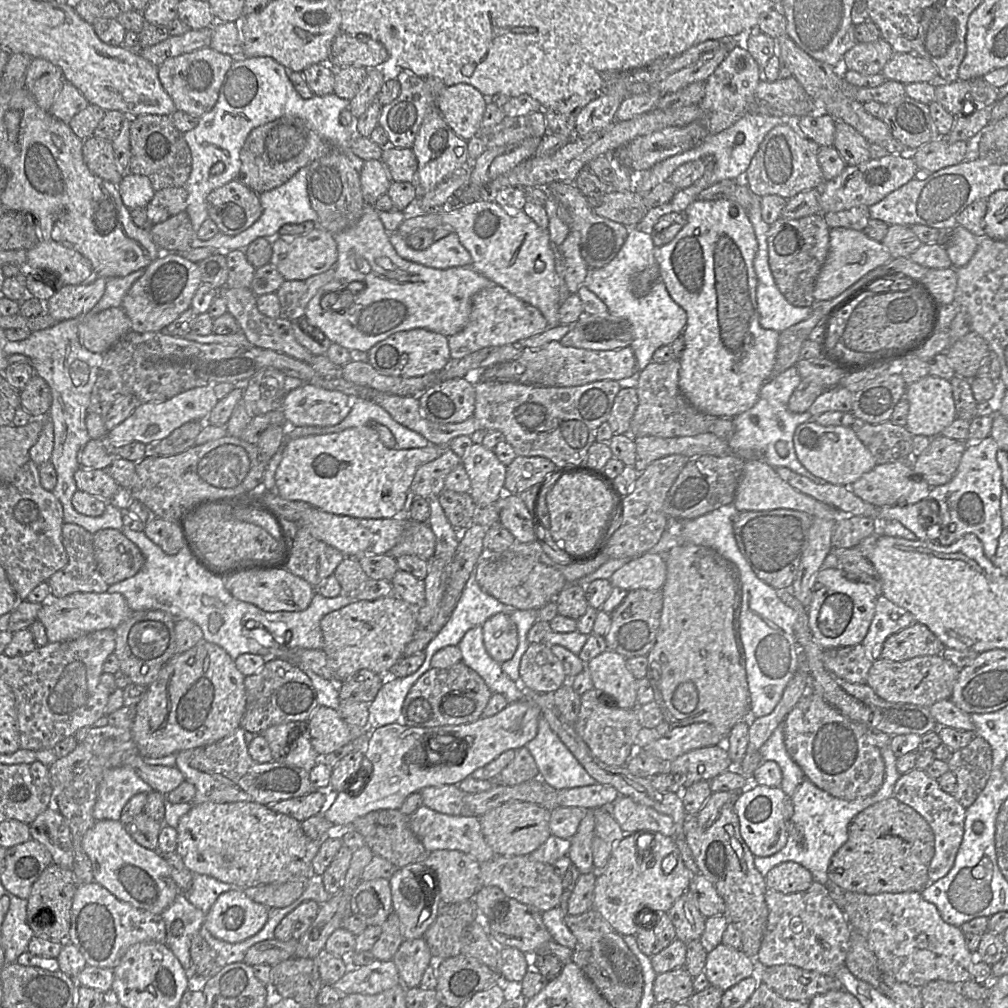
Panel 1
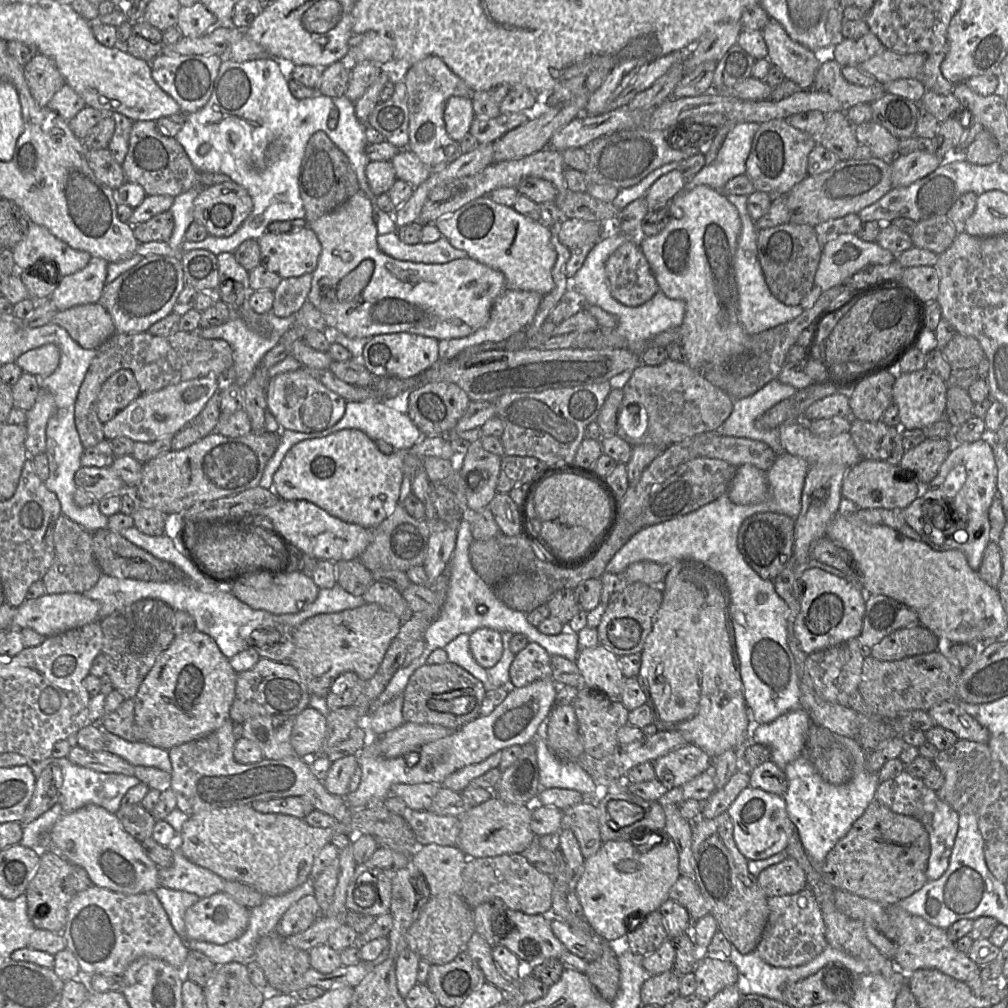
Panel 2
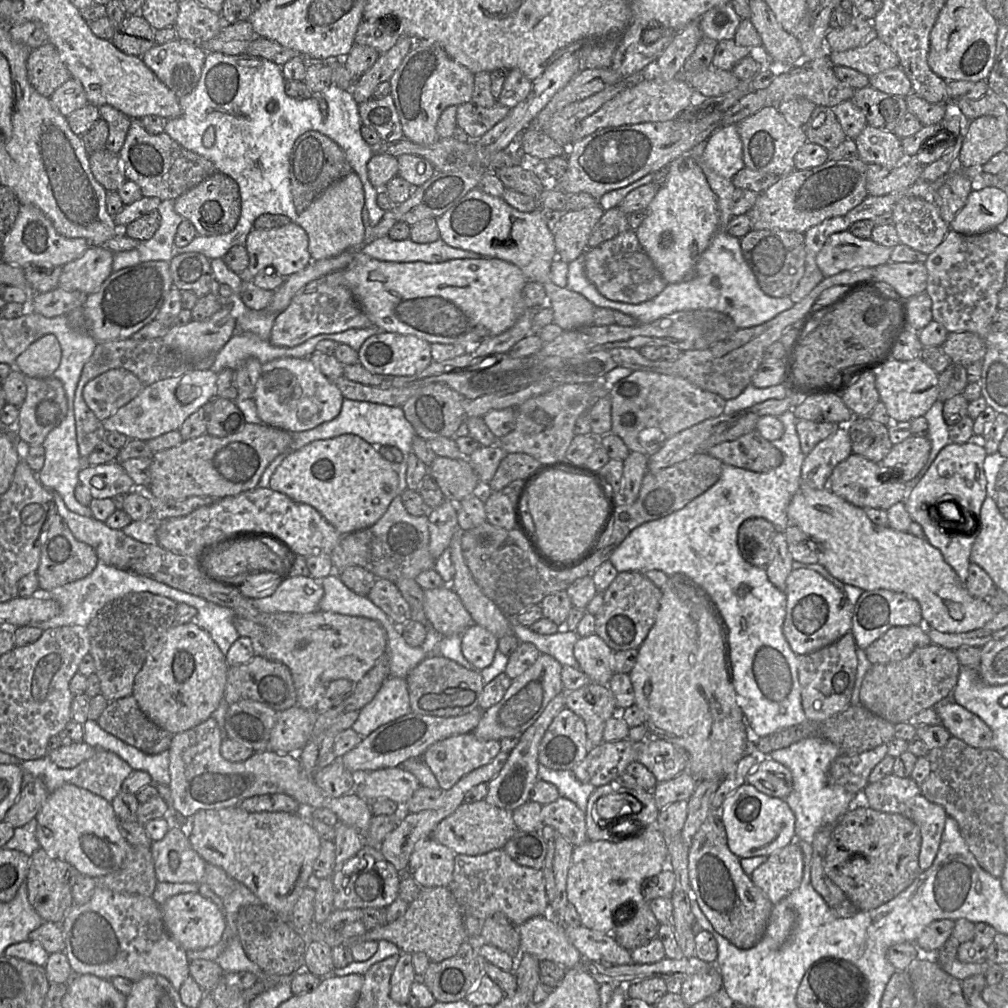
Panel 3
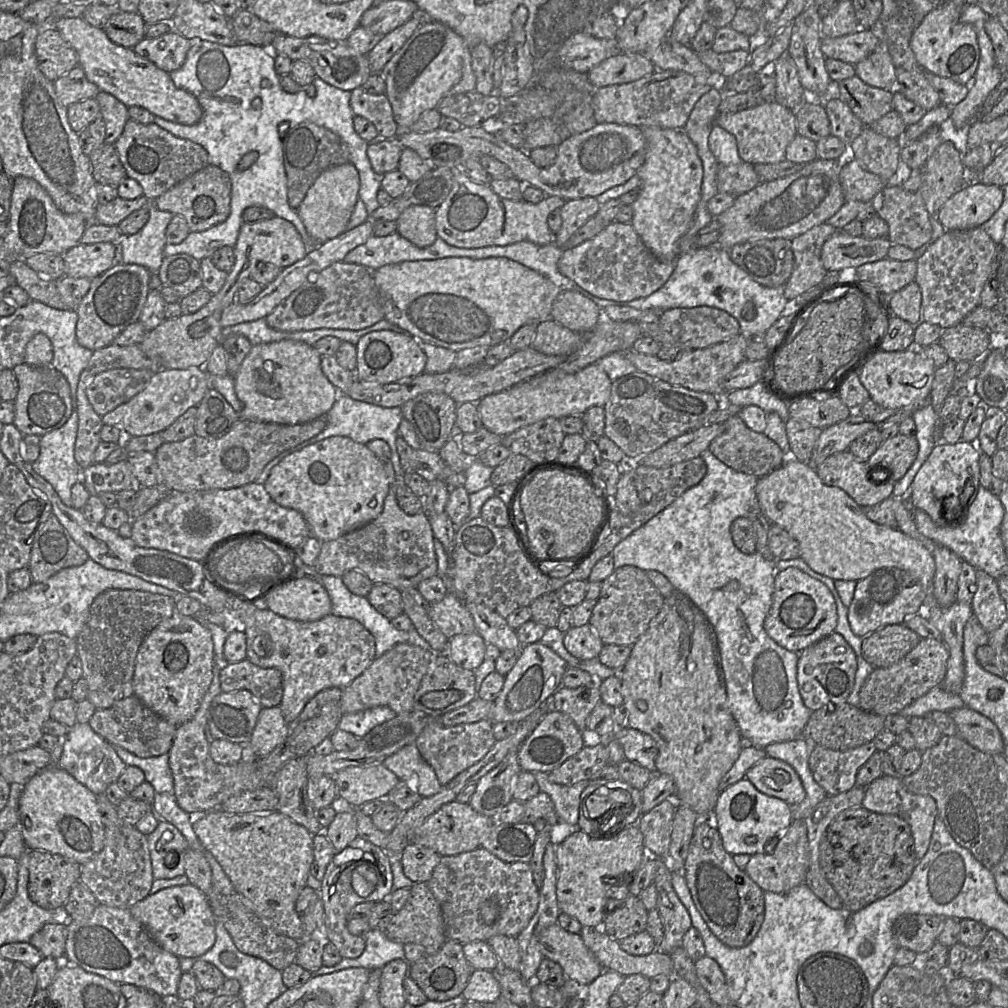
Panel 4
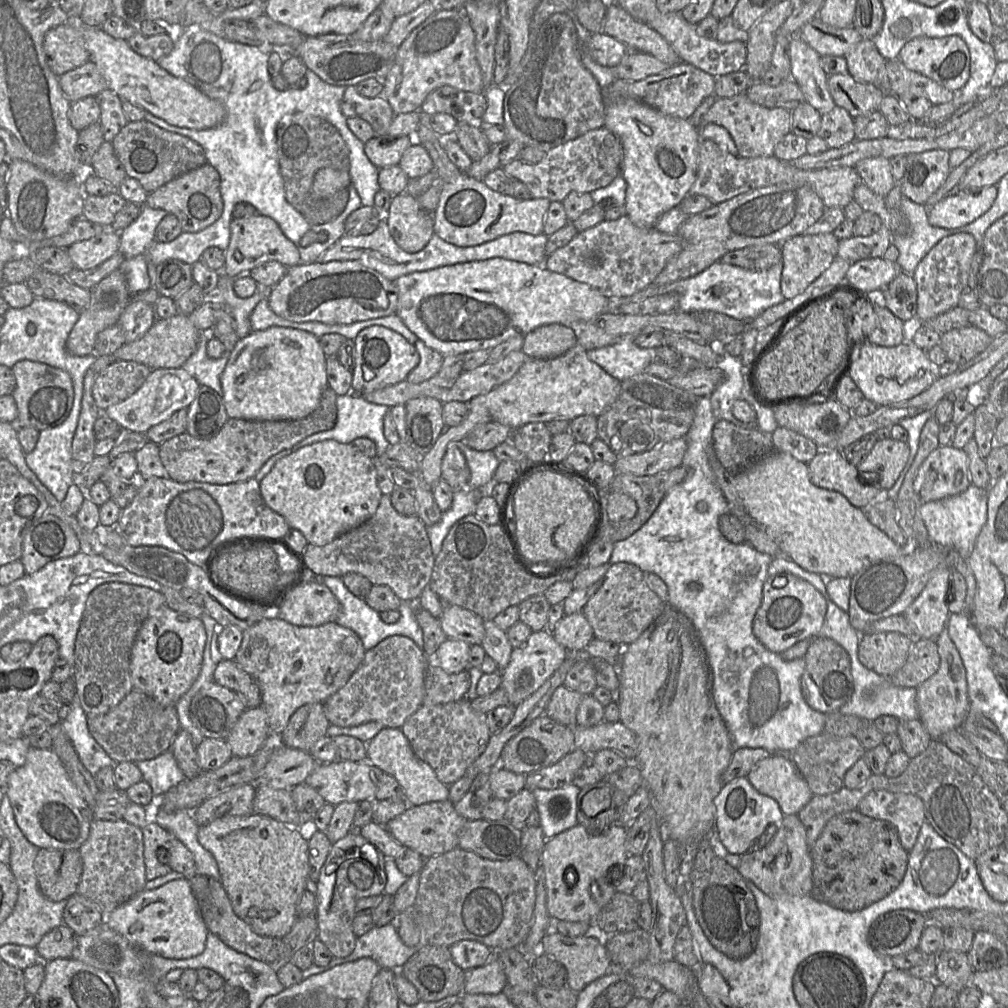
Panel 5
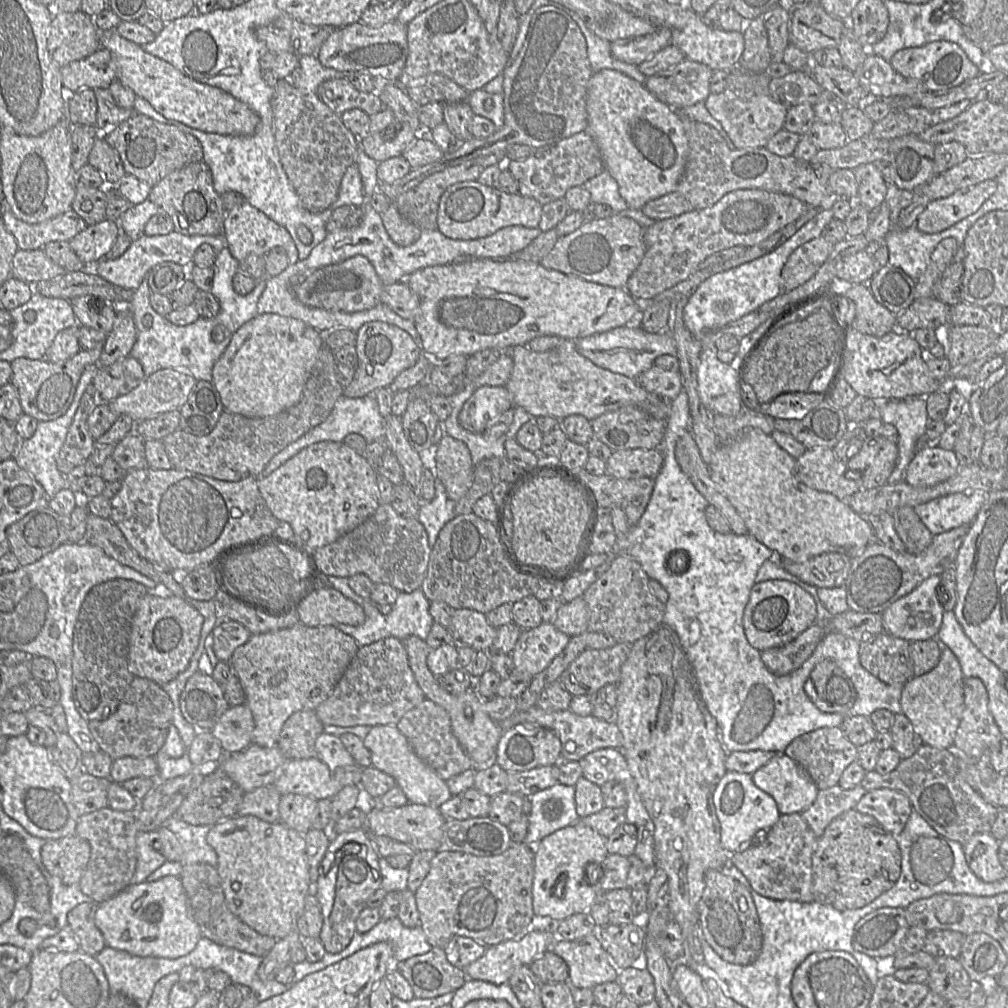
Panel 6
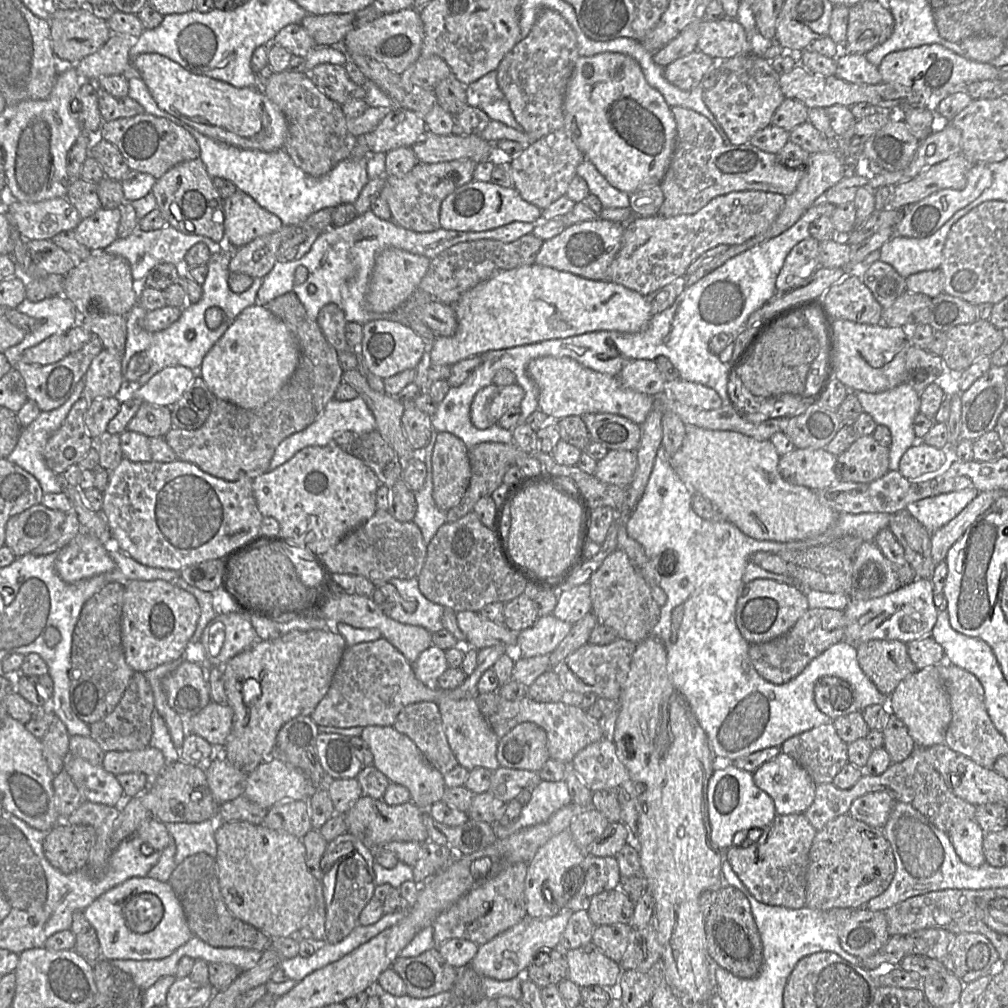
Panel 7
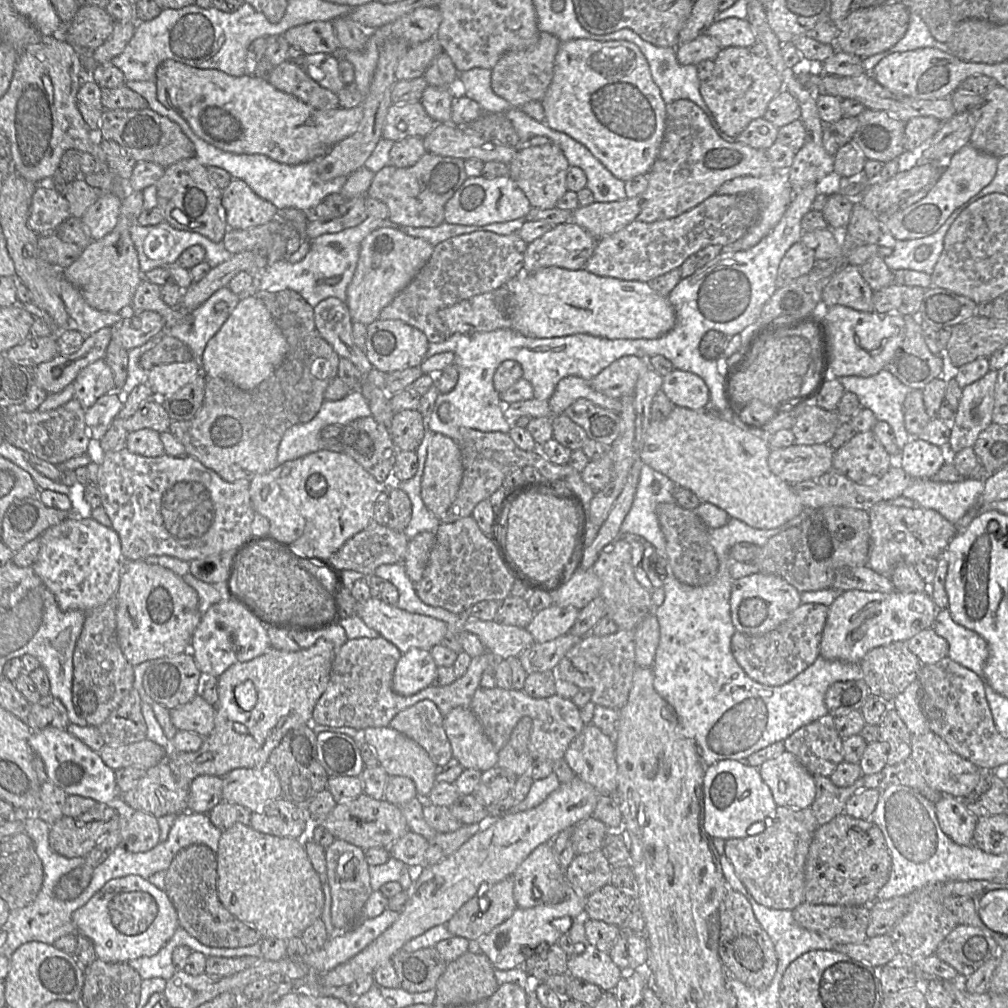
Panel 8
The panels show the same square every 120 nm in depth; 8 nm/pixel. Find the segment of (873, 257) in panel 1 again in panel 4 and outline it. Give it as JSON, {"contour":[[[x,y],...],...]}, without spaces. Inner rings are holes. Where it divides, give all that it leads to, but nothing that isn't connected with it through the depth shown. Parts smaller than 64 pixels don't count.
{"contour":[[[836,231],[822,246],[821,260],[827,271],[849,270],[887,257],[892,243],[888,238],[852,237]]]}

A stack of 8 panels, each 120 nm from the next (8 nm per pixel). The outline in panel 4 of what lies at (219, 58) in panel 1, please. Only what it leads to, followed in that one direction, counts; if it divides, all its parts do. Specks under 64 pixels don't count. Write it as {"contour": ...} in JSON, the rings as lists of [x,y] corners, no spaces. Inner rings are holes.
{"contour":[[[171,30],[154,39],[144,37],[133,47],[133,51],[159,69],[170,73],[183,65],[191,45],[191,40]]]}

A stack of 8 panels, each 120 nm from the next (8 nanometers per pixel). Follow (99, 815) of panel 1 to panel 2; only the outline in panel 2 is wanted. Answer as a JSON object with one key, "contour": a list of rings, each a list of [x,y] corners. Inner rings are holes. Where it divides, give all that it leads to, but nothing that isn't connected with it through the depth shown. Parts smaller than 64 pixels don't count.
{"contour":[[[49,757],[42,760],[45,765],[56,764],[60,767],[63,776],[63,783],[59,791],[58,803],[62,805],[63,812],[73,812],[88,804],[95,804],[116,814],[121,806],[121,801],[126,792],[141,783],[135,776],[128,776],[122,773],[100,772],[94,769],[76,765],[64,758]]]}

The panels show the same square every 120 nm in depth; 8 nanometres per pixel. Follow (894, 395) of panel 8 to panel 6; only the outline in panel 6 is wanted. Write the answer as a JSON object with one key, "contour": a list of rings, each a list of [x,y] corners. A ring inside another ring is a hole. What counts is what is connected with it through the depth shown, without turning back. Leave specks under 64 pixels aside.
{"contour":[[[925,397],[904,399],[874,399],[876,414],[884,424],[894,425],[899,433],[899,457],[887,483],[894,485],[905,480],[905,470],[917,452],[917,442],[925,436],[929,421]]]}

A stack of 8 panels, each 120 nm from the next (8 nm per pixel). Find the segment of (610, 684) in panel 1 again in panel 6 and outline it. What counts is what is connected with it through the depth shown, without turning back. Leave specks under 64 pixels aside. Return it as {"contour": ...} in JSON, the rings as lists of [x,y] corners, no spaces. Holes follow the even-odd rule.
{"contour":[[[583,596],[576,597],[569,602],[562,602],[556,612],[553,624],[559,631],[570,637],[590,631],[588,608]]]}

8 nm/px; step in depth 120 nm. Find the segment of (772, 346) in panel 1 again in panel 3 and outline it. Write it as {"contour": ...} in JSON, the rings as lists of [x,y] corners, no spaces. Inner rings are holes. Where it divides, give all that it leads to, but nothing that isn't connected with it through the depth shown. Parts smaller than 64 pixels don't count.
{"contour":[[[689,154],[668,165],[663,182],[645,213],[644,221],[635,230],[644,252],[667,284],[690,280],[698,258],[719,230],[719,209],[718,197],[698,163]]]}

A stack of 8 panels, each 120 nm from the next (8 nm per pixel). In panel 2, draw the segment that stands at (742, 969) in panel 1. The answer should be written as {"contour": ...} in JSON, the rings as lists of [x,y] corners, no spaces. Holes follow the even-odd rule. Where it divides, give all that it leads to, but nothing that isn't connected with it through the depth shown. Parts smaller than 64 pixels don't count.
{"contour":[[[707,954],[697,963],[693,973],[696,979],[694,994],[705,1003],[738,980],[738,969],[731,961]]]}

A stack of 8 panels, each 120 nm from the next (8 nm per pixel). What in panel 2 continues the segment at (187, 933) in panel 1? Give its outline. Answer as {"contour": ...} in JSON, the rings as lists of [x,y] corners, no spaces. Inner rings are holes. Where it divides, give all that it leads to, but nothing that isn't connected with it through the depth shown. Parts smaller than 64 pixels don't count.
{"contour":[[[159,886],[155,894],[166,911],[171,925],[182,940],[187,943],[184,915],[200,897],[196,894]]]}

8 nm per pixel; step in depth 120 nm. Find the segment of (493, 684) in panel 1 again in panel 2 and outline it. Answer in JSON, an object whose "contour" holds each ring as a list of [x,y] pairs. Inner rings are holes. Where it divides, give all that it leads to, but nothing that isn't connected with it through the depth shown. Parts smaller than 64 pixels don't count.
{"contour":[[[460,634],[444,647],[448,661],[458,664],[479,679],[483,683],[486,691],[498,688],[494,687],[490,682],[487,669],[480,666],[472,656],[469,637],[469,634]]]}

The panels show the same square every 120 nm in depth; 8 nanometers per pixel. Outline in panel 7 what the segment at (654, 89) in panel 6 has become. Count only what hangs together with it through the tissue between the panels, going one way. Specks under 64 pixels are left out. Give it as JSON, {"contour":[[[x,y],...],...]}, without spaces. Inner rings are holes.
{"contour":[[[694,50],[664,67],[665,79],[677,88],[688,91],[700,85],[707,71],[712,67],[714,59]]]}

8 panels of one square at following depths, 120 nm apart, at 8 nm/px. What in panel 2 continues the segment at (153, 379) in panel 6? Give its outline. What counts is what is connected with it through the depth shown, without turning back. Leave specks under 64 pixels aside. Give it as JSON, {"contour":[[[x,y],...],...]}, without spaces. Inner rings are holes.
{"contour":[[[209,373],[203,378],[169,385],[150,393],[141,393],[111,420],[103,424],[104,437],[113,440],[125,436],[134,442],[153,442],[163,436],[174,435],[192,422],[216,392],[219,392],[218,376]]]}

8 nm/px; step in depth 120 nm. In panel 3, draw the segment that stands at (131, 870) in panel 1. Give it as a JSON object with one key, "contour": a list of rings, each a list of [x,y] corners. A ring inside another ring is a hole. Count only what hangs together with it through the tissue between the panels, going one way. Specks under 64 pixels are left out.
{"contour":[[[63,784],[50,792],[35,819],[40,848],[71,864],[79,873],[93,878],[120,868],[131,847],[119,830],[119,818],[111,803],[73,784]]]}

